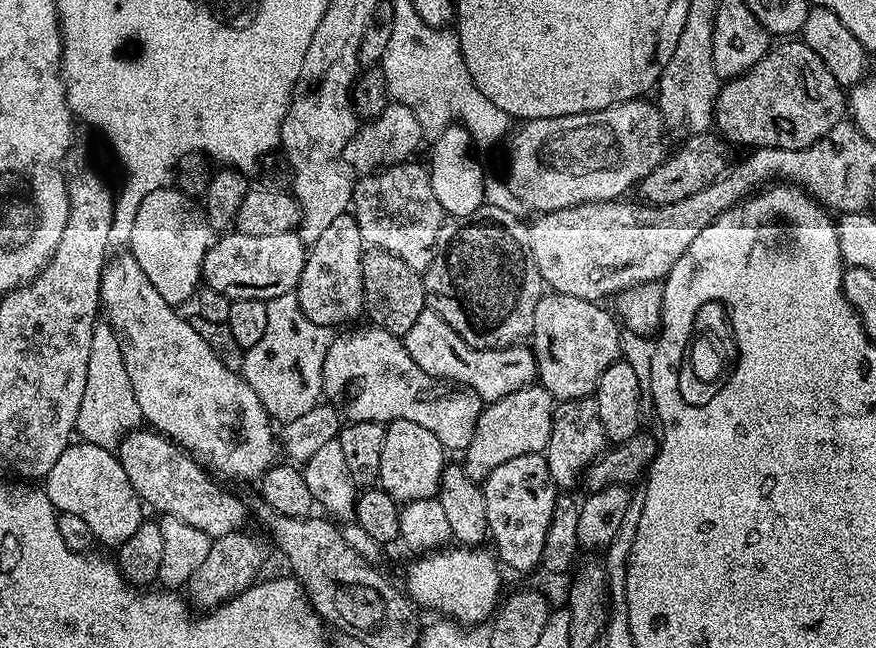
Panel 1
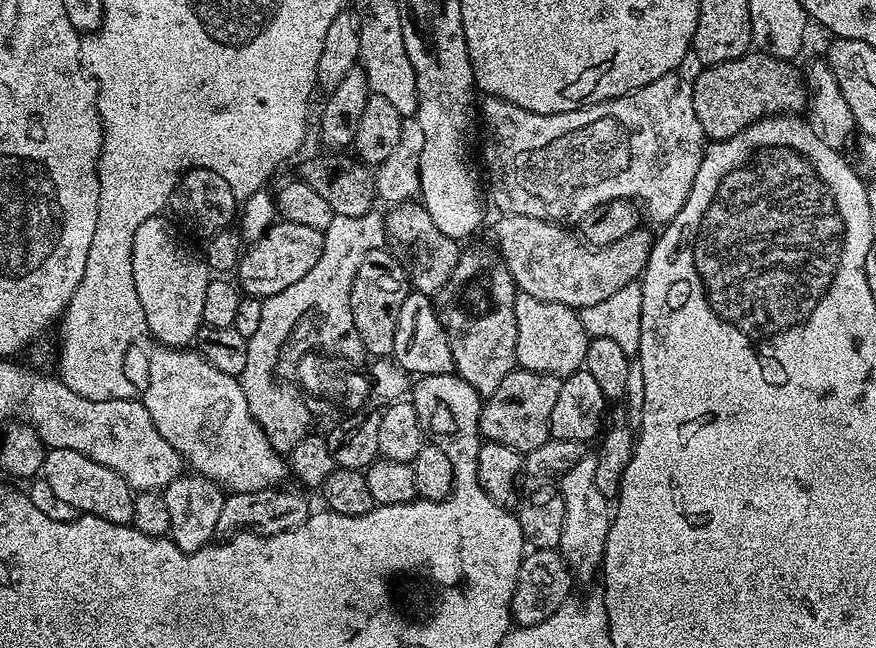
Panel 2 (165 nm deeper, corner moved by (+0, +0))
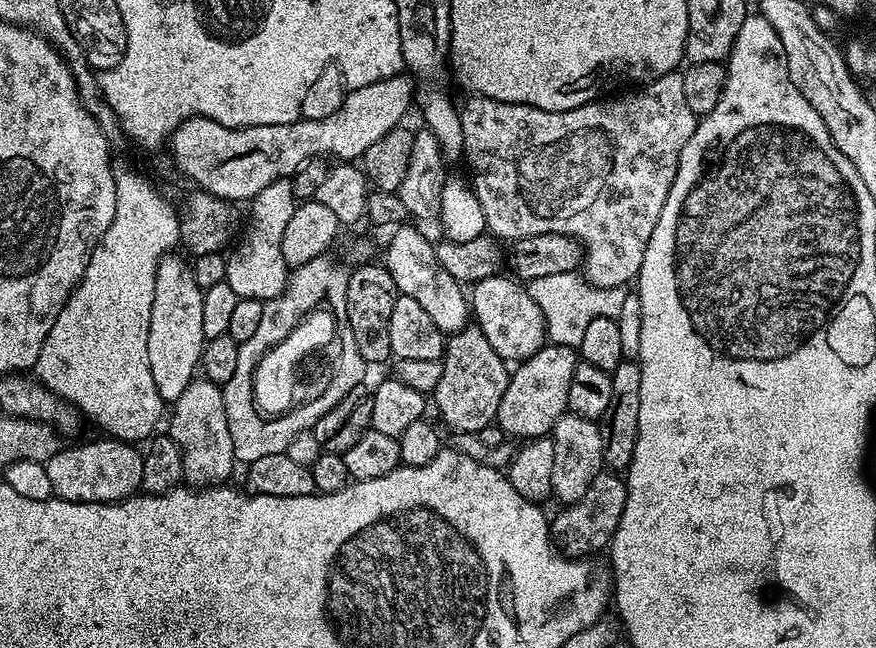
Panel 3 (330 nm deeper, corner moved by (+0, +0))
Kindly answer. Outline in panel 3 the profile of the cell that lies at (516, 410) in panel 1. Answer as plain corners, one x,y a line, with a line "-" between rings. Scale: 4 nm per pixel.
548,342
530,359
515,365
508,377
506,394
502,394
502,402
498,402
495,418
505,437
520,436
521,441
526,441
551,433
560,416
568,412
570,382
574,378
577,363
578,352
575,347

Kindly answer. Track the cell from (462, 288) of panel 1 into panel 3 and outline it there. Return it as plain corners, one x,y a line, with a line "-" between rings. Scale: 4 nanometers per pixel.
467,326
447,337
442,361
442,376
434,391
436,408
440,416
452,427
453,433
479,433
490,426
498,414
498,402
506,394
509,365
486,342
486,334
475,326

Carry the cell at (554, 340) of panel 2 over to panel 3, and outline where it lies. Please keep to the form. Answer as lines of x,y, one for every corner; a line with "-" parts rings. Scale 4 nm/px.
497,274
471,285
470,312
475,327
486,334
486,342
490,342
490,346
494,346
496,353
506,362
528,360
546,343
542,310
530,298
527,287
511,275

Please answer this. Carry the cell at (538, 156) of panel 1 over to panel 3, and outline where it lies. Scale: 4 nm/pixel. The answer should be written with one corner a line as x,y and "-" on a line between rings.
679,71
666,74
662,78
652,80
648,84
628,90
625,96
616,96
613,100
597,98
591,104
583,104
570,110
551,112
525,104
498,102
494,98
486,98
475,94
467,97
468,101
460,108
462,122
462,138
464,139
463,159
468,159
468,168
472,171
470,183
476,191
478,202
482,202
482,214
488,223
487,231
491,235
506,242
515,242
534,234
562,234
572,236
580,241
583,255
586,257
586,279
594,287
624,288
640,275
642,258
646,258
646,246
650,242
650,234
654,234
654,226
658,226
658,218
662,214
662,206
666,206
666,198
670,194
670,186
674,182
674,174
680,165
682,146
690,142
690,134
694,134
698,117
690,105
686,103
686,89
683,88
683,75

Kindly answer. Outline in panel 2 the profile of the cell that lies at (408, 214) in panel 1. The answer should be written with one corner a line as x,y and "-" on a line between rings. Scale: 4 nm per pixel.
423,203
393,204
387,211
384,216
387,247
404,265
409,285
415,291
435,297
436,293
442,290
442,286
450,282
450,274
454,274
454,266
458,266
461,245
454,238
446,238
446,234
442,234
442,230
434,226
434,218
430,218

